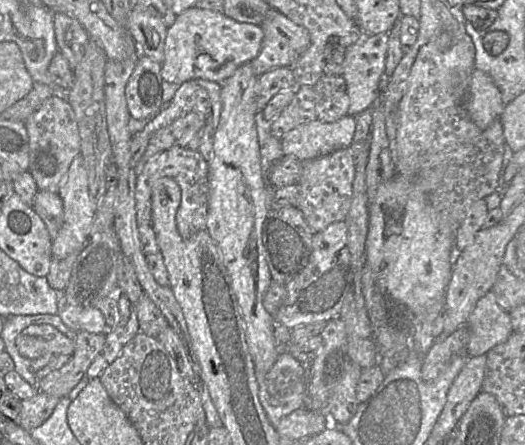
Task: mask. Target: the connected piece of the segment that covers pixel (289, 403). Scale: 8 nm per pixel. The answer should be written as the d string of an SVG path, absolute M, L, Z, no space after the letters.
M280 354L267 372L257 372L257 381L260 403L274 427L291 412L304 408L305 368L290 354Z

